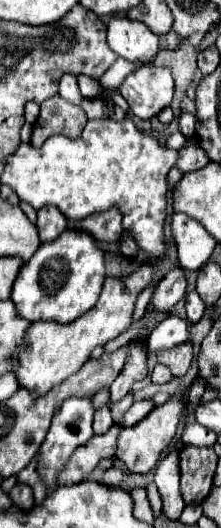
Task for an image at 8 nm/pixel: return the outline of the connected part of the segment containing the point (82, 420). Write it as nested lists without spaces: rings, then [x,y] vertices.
[[[76,397],[66,399],[62,403],[62,407],[58,409],[58,413],[54,415],[50,431],[48,431],[46,439],[42,441],[42,447],[38,449],[38,467],[36,467],[46,493],[52,493],[58,489],[58,475],[60,475],[62,467],[66,465],[66,459],[70,459],[70,455],[80,445],[86,445],[90,441],[90,437],[94,435],[92,433],[92,415],[94,415],[94,409],[92,409],[90,399],[76,399]]]

